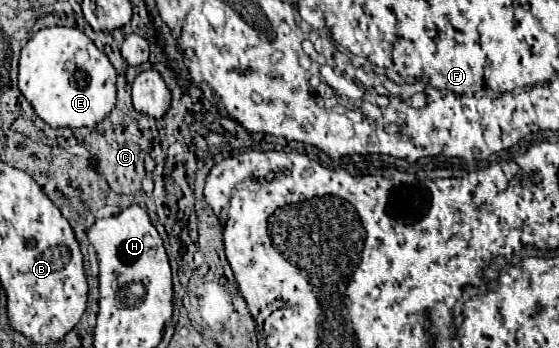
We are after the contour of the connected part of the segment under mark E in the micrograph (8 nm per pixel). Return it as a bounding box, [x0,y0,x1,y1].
[19,27,115,127]

